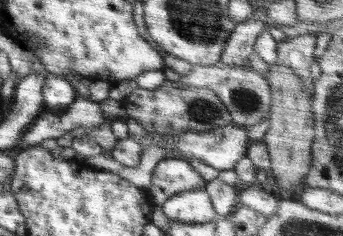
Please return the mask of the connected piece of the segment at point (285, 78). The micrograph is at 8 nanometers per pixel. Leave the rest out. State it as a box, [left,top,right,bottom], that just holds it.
[264,61,315,194]

